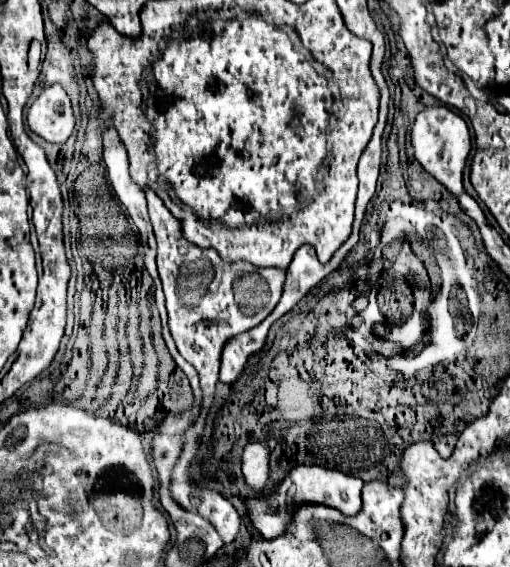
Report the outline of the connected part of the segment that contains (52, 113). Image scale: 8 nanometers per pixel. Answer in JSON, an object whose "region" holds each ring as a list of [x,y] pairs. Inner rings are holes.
{"region":[[[59,84],[43,88],[27,112],[29,128],[47,142],[63,144],[73,132],[75,118],[71,102]]]}

